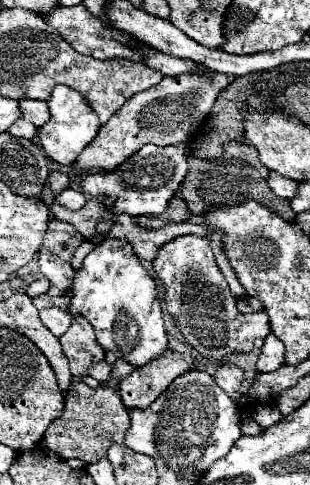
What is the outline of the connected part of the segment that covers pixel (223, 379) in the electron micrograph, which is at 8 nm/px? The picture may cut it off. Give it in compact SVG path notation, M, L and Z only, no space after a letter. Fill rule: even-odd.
M200 235L176 237L176 241L170 241L160 247L158 257L154 259L152 265L164 287L166 311L176 321L180 333L202 357L220 363L220 367L216 369L216 383L228 393L228 397L234 403L244 407L246 395L238 391L244 381L244 371L232 365L230 359L234 355L252 351L256 337L264 339L272 333L268 313L258 311L258 313L242 315L236 309L236 299L232 297L228 283L214 261L208 237L200 237Z

